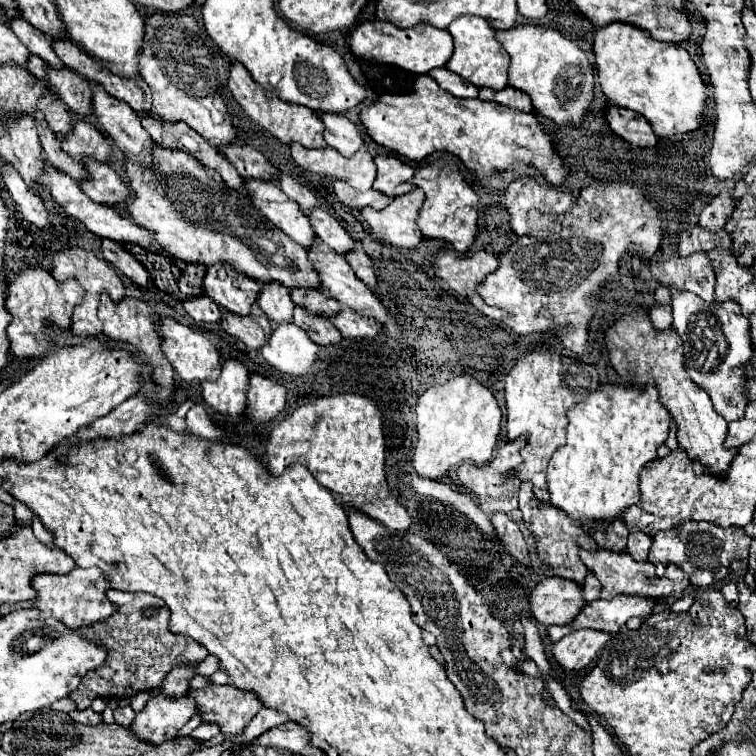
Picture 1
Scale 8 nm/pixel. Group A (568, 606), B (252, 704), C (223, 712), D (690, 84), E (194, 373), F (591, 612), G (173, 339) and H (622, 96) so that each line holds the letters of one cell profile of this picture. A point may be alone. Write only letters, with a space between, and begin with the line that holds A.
A
B C
D H
E G
F

